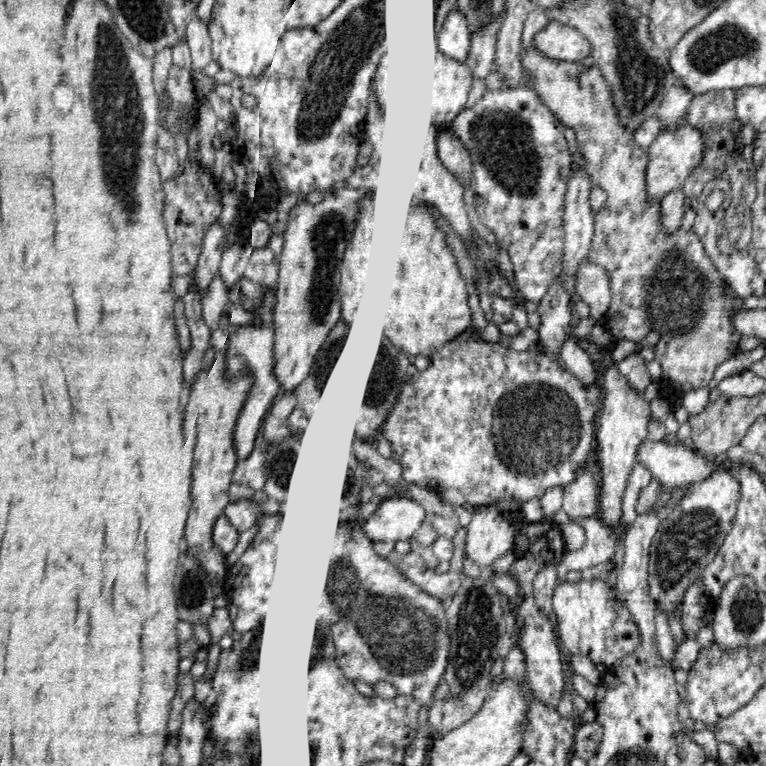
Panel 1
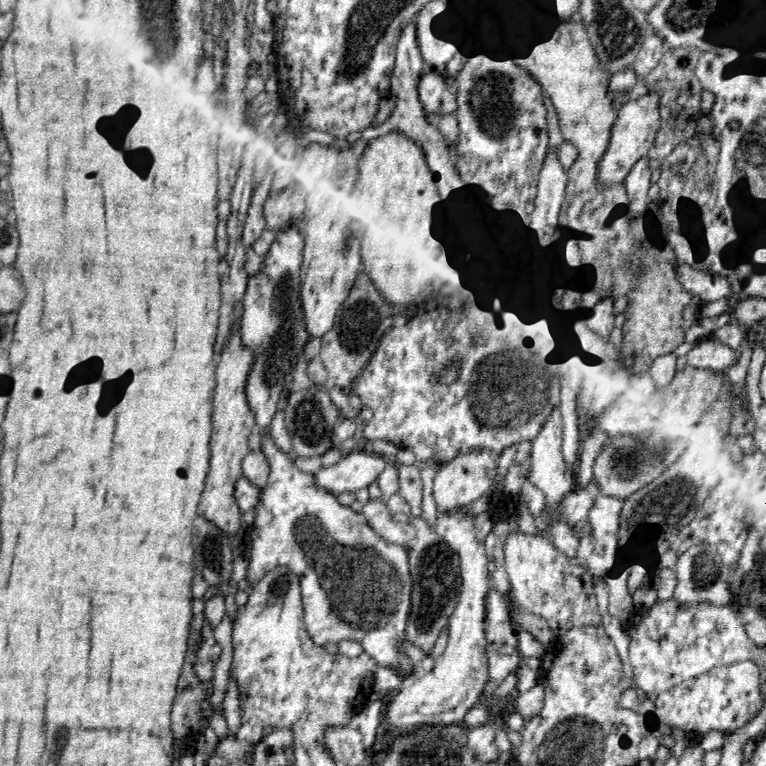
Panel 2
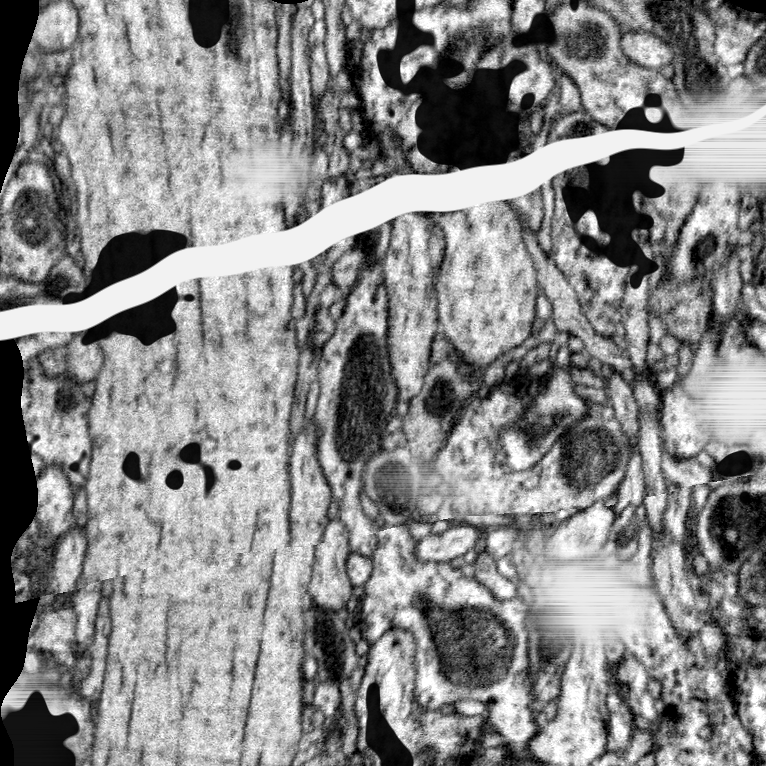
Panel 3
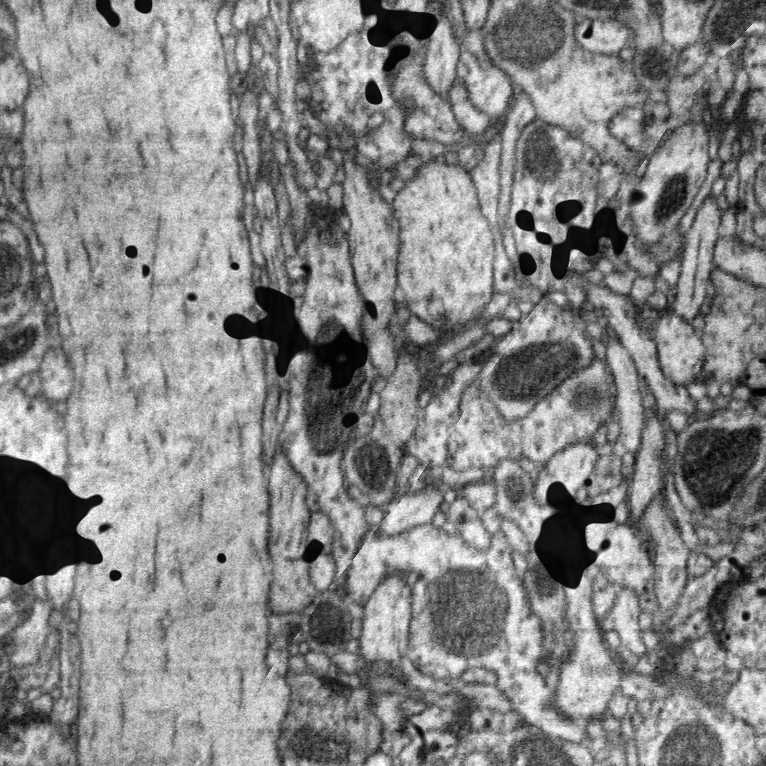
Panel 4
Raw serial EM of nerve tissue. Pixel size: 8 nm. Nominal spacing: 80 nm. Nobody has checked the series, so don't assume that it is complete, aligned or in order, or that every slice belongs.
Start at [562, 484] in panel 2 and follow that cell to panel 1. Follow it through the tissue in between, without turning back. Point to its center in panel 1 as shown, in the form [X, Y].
[581, 499]

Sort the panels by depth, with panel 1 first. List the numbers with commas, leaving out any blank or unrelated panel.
1, 2, 3, 4

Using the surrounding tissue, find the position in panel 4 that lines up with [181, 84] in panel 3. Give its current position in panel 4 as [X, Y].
[139, 129]

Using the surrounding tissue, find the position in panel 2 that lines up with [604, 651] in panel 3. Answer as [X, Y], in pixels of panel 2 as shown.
[492, 590]

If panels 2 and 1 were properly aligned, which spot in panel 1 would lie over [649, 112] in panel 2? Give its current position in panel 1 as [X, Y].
[679, 152]

